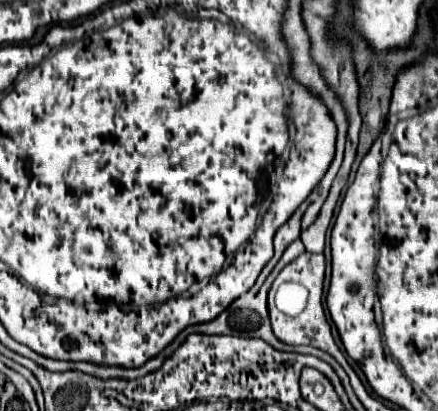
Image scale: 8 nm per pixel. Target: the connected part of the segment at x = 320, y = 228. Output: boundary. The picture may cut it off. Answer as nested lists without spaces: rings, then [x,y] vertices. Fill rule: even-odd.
[[[341,169],[341,173],[337,173],[333,185],[331,185],[331,191],[329,191],[329,197],[325,199],[317,219],[301,233],[301,241],[305,245],[305,249],[309,253],[323,253],[325,251],[325,233],[327,233],[327,227],[331,223],[331,217],[333,217],[333,209],[337,205],[337,199],[339,199],[339,193],[343,189],[347,181],[347,171]]]

